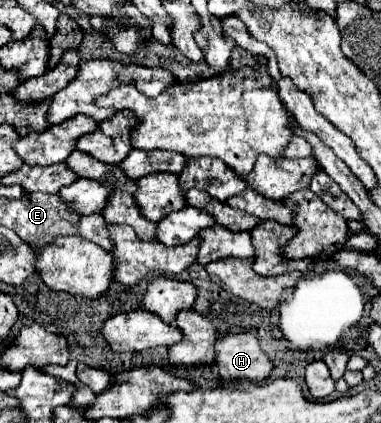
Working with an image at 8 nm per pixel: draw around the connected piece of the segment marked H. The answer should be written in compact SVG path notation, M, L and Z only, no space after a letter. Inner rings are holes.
M246 332L218 338L216 364L226 382L262 382L274 366L258 340Z

